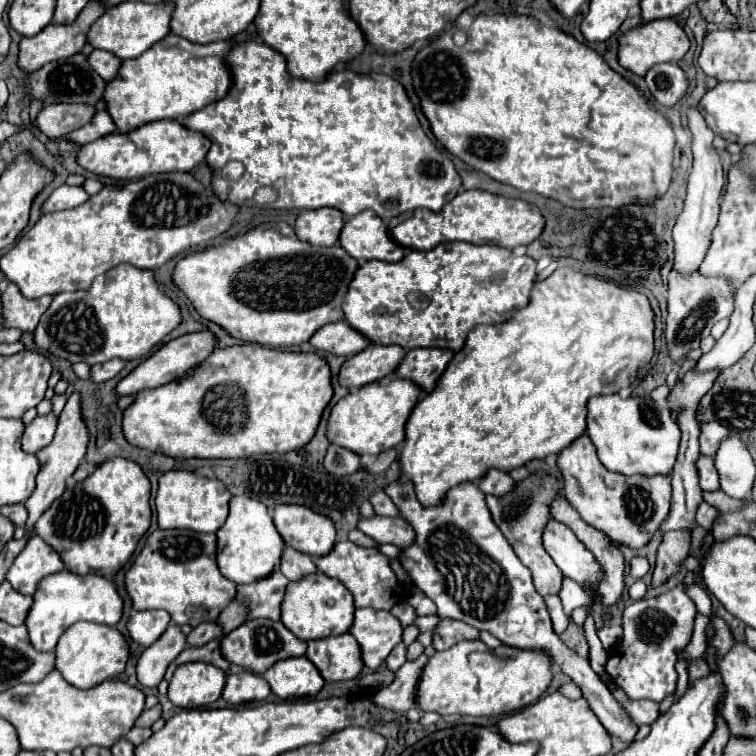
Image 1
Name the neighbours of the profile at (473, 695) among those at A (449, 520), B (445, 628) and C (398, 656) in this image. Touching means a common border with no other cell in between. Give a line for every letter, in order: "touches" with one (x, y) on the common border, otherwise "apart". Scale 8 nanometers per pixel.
A: touches (542, 650)
B: touches (456, 643)
C: apart

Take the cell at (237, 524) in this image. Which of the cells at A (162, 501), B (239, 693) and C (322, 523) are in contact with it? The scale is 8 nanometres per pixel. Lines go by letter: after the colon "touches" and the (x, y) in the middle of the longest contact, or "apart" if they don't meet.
A: touches (226, 515)
B: apart
C: touches (277, 530)

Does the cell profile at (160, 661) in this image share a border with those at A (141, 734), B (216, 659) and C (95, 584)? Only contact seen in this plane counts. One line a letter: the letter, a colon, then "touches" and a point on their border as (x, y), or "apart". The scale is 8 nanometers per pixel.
A: apart
B: touches (179, 652)
C: apart

